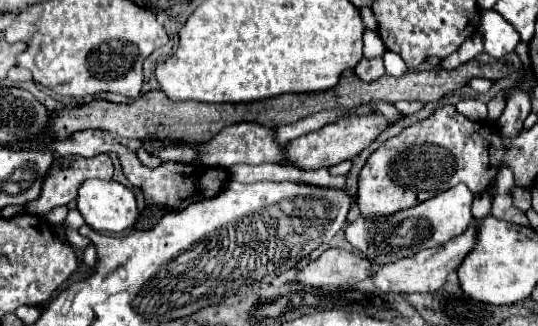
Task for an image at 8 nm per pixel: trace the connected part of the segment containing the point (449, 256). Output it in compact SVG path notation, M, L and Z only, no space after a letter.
M473 222L461 236L457 236L455 240L449 240L447 244L439 246L439 248L429 248L429 250L421 250L411 258L403 258L399 262L393 264L385 264L377 270L375 276L375 286L381 292L403 292L403 294L411 294L411 292L435 292L437 288L441 288L445 284L445 278L449 272L453 272L463 258L467 256L467 252L473 248L475 244L475 232L477 232L477 222Z

